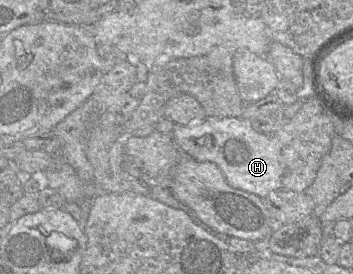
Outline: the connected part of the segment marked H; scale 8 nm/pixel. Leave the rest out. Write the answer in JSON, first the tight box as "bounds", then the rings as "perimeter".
{"bounds":[172,115,282,198],"perimeter":[[[242,115],[210,117],[206,122],[188,122],[183,131],[173,131],[172,141],[182,156],[216,164],[233,188],[260,198],[266,198],[282,188],[281,142],[275,133],[262,133],[254,129]]]}

